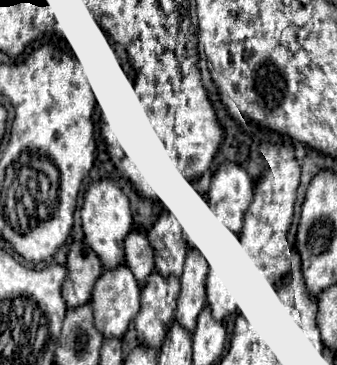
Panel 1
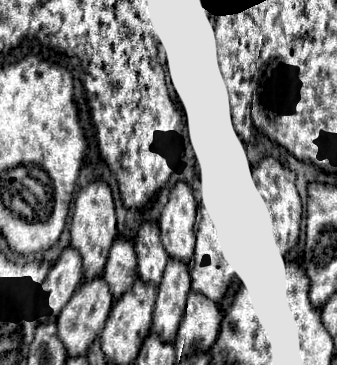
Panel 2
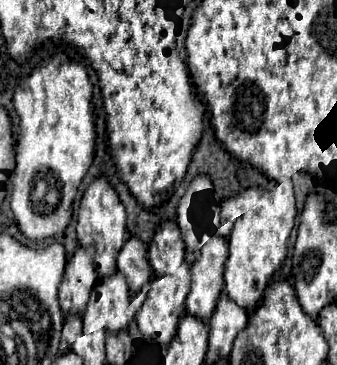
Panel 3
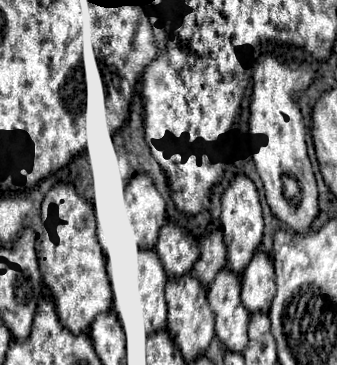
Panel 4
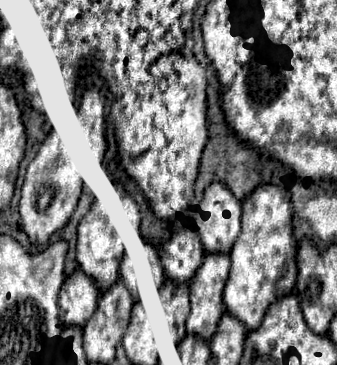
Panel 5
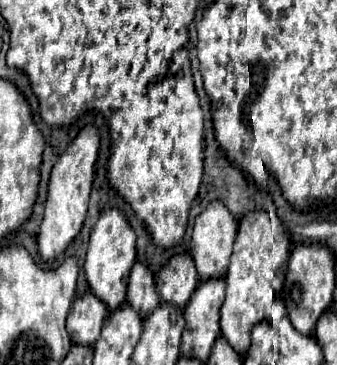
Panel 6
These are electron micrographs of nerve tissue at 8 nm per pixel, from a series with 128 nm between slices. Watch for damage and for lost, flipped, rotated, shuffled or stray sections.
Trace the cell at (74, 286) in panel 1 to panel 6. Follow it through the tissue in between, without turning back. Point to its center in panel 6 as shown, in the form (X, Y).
(84, 324)

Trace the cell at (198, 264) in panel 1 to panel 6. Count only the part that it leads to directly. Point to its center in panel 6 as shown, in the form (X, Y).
(202, 321)

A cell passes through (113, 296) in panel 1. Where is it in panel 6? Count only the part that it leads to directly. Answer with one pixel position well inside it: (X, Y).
(113, 350)

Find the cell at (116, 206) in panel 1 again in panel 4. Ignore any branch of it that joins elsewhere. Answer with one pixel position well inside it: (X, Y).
(241, 218)

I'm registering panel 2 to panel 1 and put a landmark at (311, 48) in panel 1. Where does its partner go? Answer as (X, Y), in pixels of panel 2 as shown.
(320, 48)

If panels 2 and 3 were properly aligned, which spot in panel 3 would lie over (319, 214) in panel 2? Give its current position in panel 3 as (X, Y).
(311, 222)

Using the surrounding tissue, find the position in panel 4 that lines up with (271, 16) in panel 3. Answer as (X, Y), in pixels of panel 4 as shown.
(54, 8)

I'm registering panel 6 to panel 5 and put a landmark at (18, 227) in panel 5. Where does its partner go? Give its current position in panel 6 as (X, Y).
(35, 232)

